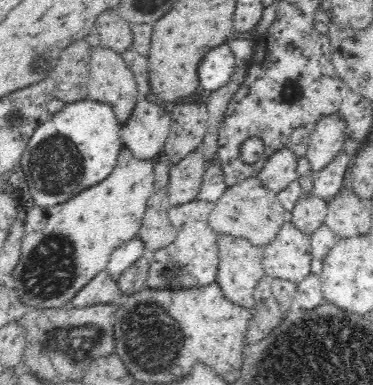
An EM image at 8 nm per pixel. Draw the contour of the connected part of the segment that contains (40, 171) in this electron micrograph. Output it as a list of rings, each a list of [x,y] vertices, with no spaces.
[[[84,99],[66,104],[29,139],[18,164],[26,175],[35,205],[49,208],[78,196],[108,177],[120,156],[120,125],[112,106]]]

